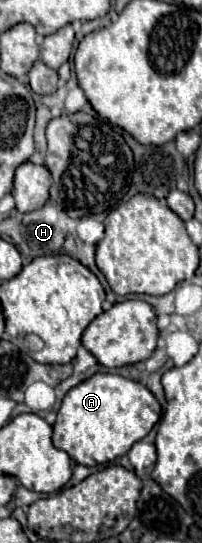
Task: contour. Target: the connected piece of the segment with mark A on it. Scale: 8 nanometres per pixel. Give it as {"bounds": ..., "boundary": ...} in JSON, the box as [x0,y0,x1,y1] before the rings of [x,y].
{"bounds":[52,374,160,466],"boundary":[[[94,374],[64,396],[52,442],[82,466],[102,466],[126,454],[134,442],[142,440],[160,420],[160,414],[158,400],[144,384],[118,374]]]}

